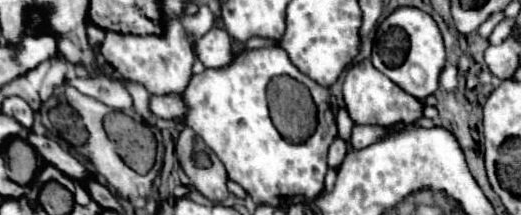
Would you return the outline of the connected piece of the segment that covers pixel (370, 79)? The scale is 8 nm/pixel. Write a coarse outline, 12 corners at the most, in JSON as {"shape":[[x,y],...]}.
{"shape":[[371,60],[347,70],[353,124],[413,124],[423,102],[383,78]]}

